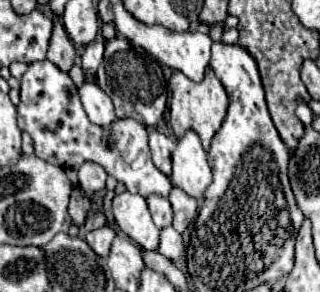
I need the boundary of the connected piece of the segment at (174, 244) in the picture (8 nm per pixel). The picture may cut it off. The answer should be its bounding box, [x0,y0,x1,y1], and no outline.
[157,226,183,260]

